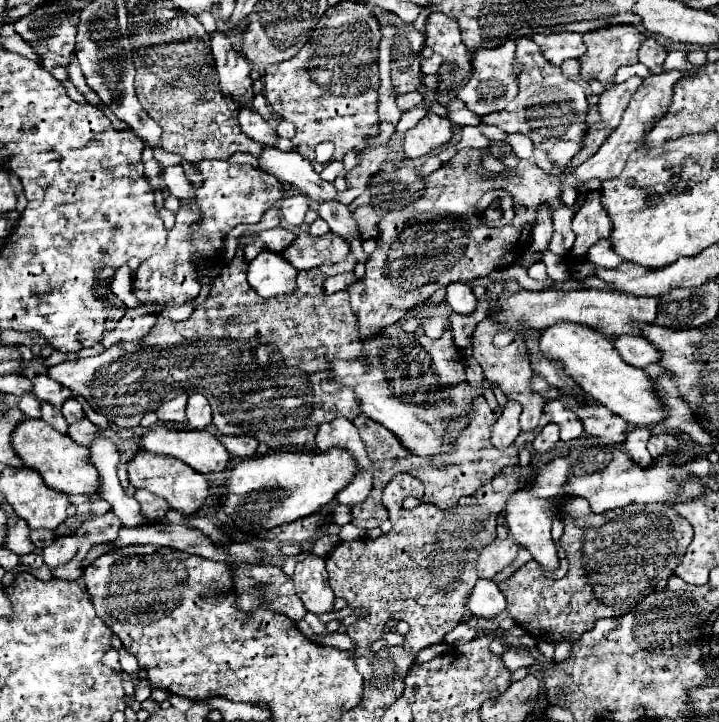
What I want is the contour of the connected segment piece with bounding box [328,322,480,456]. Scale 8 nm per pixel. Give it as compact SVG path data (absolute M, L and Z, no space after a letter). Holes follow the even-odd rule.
M396 322L388 328L384 328L384 332L378 332L374 338L368 338L362 342L362 348L366 350L366 364L362 358L356 360L332 360L328 364L328 380L336 382L336 384L344 384L350 386L354 390L354 396L360 404L360 410L380 422L382 426L386 426L390 432L394 432L402 446L408 448L410 452L418 454L418 456L432 456L432 454L440 454L446 452L448 444L454 440L454 436L458 434L458 430L462 426L466 426L466 414L470 410L472 400L480 394L480 390L472 390L466 384L466 374L464 374L464 360L460 356L460 352L454 346L452 340L452 330L444 330L442 338L432 340L424 334L408 334L402 330L402 326ZM460 384L460 392L458 394L446 394L440 392L440 388L444 386L458 386Z

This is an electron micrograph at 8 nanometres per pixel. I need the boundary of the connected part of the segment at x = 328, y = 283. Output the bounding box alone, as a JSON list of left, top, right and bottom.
[324,272,356,294]

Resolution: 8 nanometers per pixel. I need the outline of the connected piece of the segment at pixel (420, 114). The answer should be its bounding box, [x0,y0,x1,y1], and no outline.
[396,105,429,134]

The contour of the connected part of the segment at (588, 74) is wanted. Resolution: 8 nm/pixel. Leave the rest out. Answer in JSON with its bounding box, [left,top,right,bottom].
[580,24,644,84]

